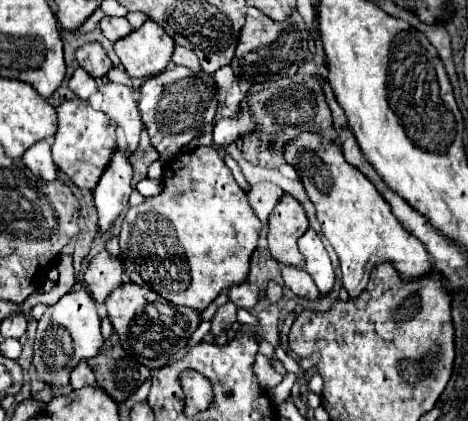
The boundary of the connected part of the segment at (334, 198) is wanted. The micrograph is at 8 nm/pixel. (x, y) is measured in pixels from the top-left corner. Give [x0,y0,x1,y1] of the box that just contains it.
[285,133,433,297]

